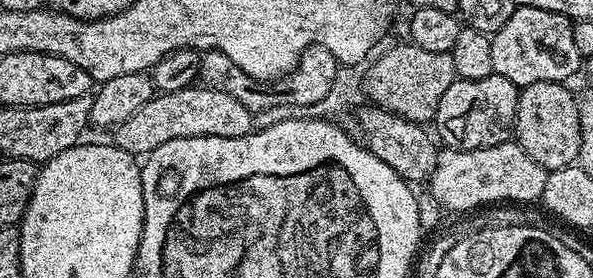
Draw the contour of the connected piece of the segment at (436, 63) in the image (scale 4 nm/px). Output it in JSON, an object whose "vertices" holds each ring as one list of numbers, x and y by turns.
{"vertices":[[413,44,405,45,394,46,391,50,384,51,367,70,364,70,365,97,373,105,384,108,396,116,404,116,404,120,433,123,436,108,440,108,440,96,444,96,444,92,448,92,448,88,456,81,452,56,444,52,424,52,424,48]]}

